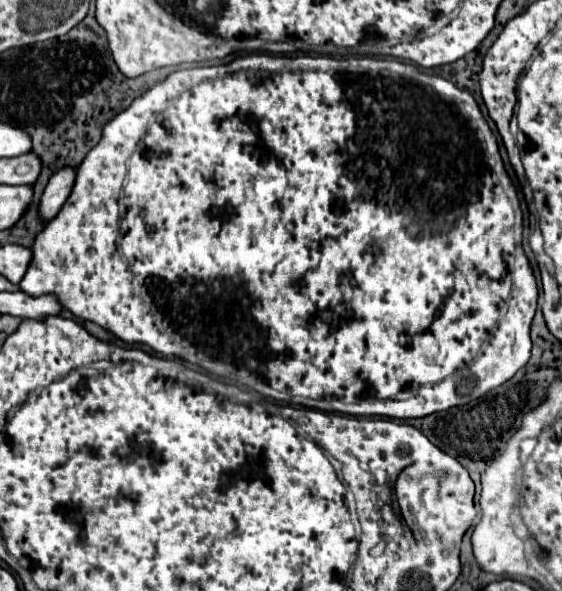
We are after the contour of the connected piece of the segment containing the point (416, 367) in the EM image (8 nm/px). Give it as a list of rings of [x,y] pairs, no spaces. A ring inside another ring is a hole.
[[[261,53],[261,55],[249,55],[249,57],[235,59],[227,65],[195,67],[195,69],[183,69],[183,71],[171,73],[165,81],[157,83],[147,93],[137,97],[129,109],[125,109],[115,119],[111,119],[103,129],[101,141],[87,153],[87,157],[79,165],[75,185],[73,185],[63,209],[35,237],[35,243],[31,247],[33,259],[31,259],[29,269],[27,269],[25,277],[21,279],[19,287],[23,293],[27,293],[31,297],[53,293],[63,309],[71,311],[73,315],[77,315],[85,321],[97,323],[99,327],[111,331],[115,337],[119,337],[125,343],[137,343],[137,345],[143,343],[143,345],[149,345],[153,351],[159,351],[165,355],[177,355],[183,361],[195,363],[195,365],[207,369],[209,373],[213,373],[217,377],[225,377],[231,381],[235,379],[237,383],[251,387],[257,393],[271,397],[271,399],[277,399],[277,401],[299,403],[303,407],[311,407],[311,409],[319,409],[319,411],[347,413],[347,415],[363,415],[363,417],[385,415],[385,417],[393,417],[393,419],[417,419],[417,417],[427,417],[431,413],[445,411],[451,407],[461,407],[473,399],[479,399],[487,391],[509,381],[529,361],[529,357],[531,357],[529,327],[531,327],[531,319],[533,319],[535,309],[537,309],[537,283],[535,283],[533,271],[529,267],[529,261],[521,249],[521,239],[523,239],[523,217],[521,217],[515,187],[513,187],[513,183],[511,183],[511,179],[503,167],[499,147],[497,147],[497,137],[489,129],[485,117],[481,115],[481,109],[479,109],[475,97],[469,91],[461,91],[459,87],[455,87],[453,83],[449,83],[437,75],[425,75],[415,65],[401,63],[395,59],[353,57],[347,61],[345,59],[335,61],[329,57],[281,57],[281,55]],[[405,391],[413,393],[413,397],[397,397],[399,393],[405,393]],[[321,399],[339,401],[345,405],[319,405],[319,403],[325,403]]]

